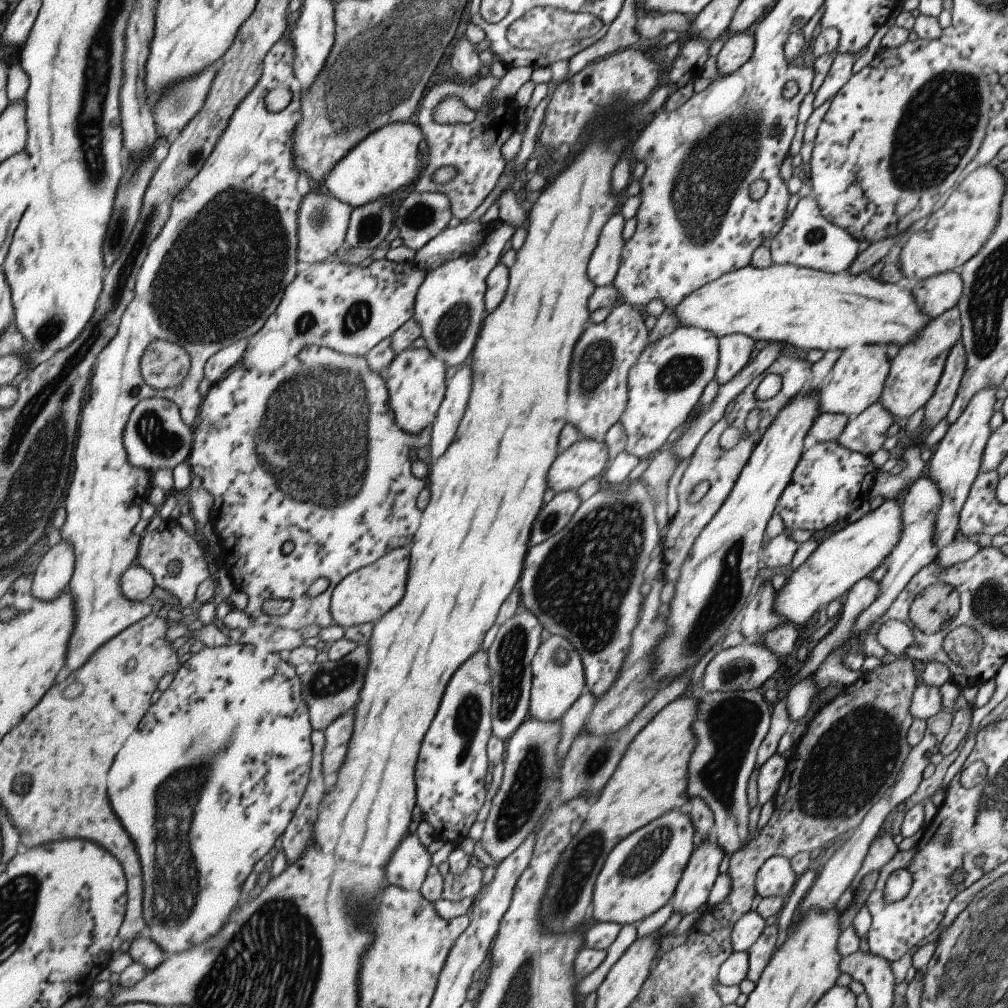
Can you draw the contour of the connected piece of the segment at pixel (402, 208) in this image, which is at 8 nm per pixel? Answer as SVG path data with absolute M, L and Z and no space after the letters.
M412 192L404 197L398 207L395 212L394 226L398 228L403 244L415 252L433 240L433 237L447 226L447 222L452 216L448 198L441 193Z

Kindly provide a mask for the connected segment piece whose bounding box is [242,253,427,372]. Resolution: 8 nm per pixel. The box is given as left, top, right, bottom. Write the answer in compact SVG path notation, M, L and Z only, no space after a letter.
M341 253L335 255L330 260L309 265L307 269L298 272L298 276L295 277L295 280L287 287L283 300L280 302L277 310L270 316L267 324L265 324L255 336L251 337L251 344L249 344L244 354L242 364L248 369L257 369L264 372L265 370L269 370L269 372L276 371L281 369L282 366L285 366L285 362L289 362L289 360L293 360L295 357L299 356L303 349L313 345L326 346L346 355L366 357L384 338L393 337L410 318L415 316L416 298L419 289L422 288L423 282L426 281L426 274L427 272L418 267L414 262L397 263L386 259L378 259L366 267L347 264L347 262L341 260Z

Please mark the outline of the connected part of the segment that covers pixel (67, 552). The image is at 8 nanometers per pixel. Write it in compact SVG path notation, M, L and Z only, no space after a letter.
M62 539L42 556L35 571L33 594L46 601L57 598L68 588L75 567L73 543Z

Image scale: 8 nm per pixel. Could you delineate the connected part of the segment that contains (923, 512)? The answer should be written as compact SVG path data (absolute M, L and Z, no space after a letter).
M918 476L908 487L907 494L901 502L902 533L899 542L886 556L889 558L889 566L880 582L877 598L856 618L850 637L861 630L867 630L870 624L883 614L883 611L893 602L893 599L903 590L903 587L916 572L919 572L926 564L932 563L938 552L935 546L934 526L938 515L940 502L942 501L939 487L929 476Z

